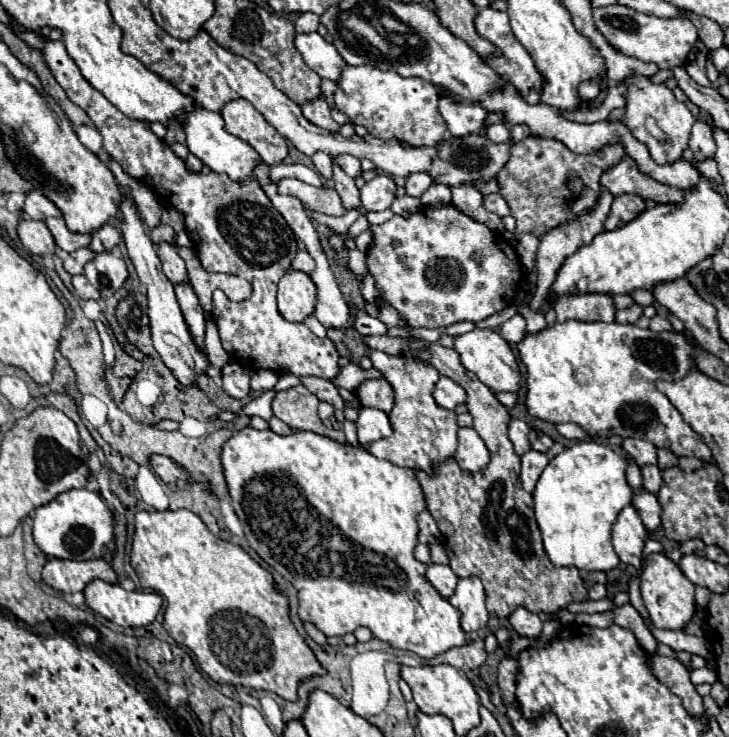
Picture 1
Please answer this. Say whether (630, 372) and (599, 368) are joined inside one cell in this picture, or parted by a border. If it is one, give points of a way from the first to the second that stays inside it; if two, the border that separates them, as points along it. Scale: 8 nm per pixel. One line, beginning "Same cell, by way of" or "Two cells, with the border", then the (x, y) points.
Same cell, by way of (613, 374)

